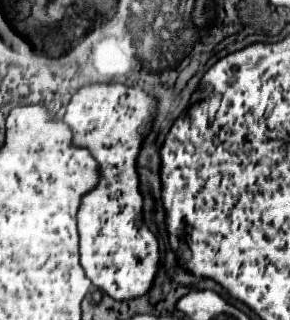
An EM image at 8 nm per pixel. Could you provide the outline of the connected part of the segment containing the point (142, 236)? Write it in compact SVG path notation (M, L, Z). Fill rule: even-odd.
M97 83L73 95L63 119L73 131L71 145L89 149L101 171L99 183L83 195L77 211L81 265L91 283L117 301L145 295L159 265L157 239L141 223L143 197L135 171L135 157L141 147L139 127L153 106L157 106L157 100L137 87Z

